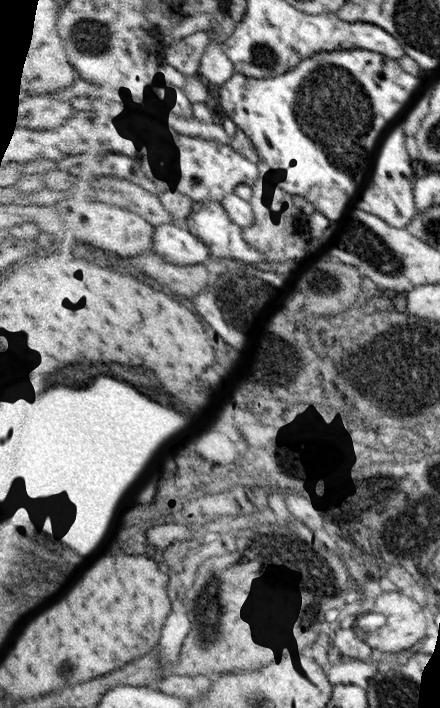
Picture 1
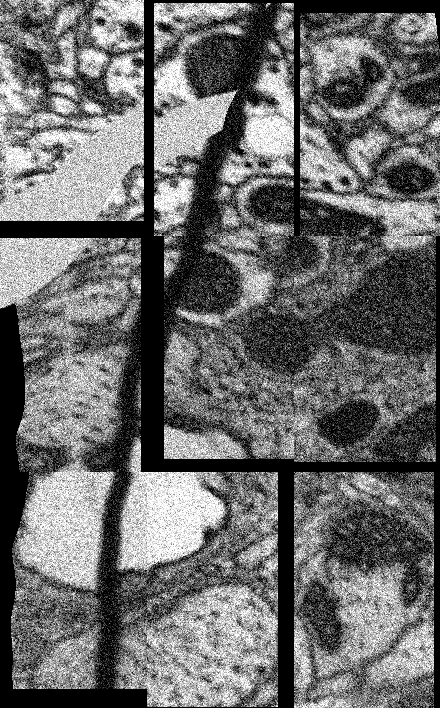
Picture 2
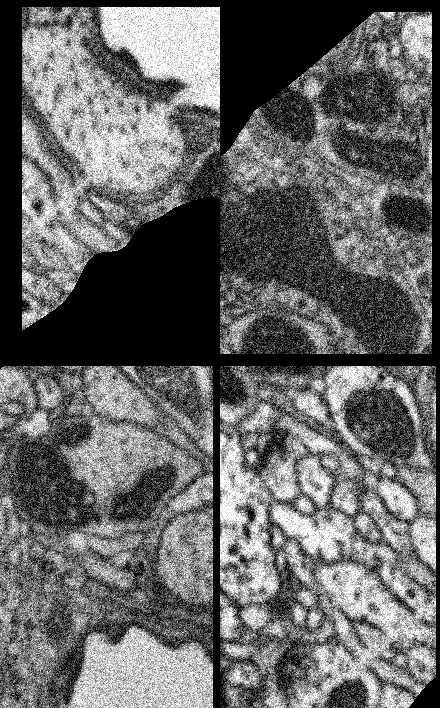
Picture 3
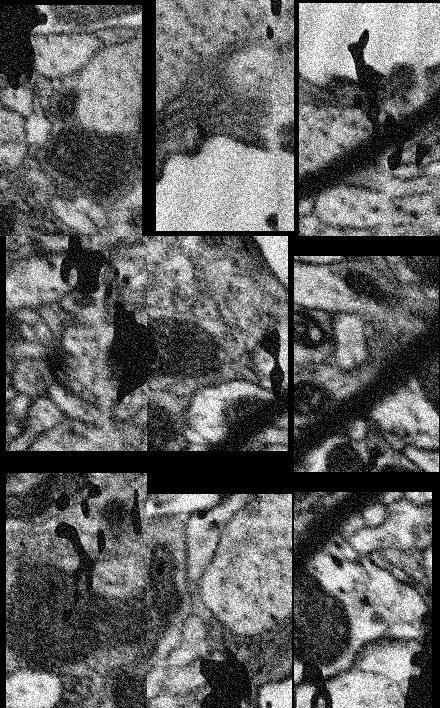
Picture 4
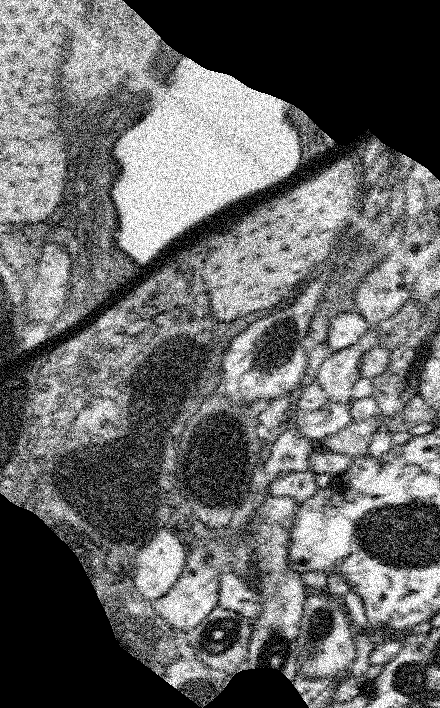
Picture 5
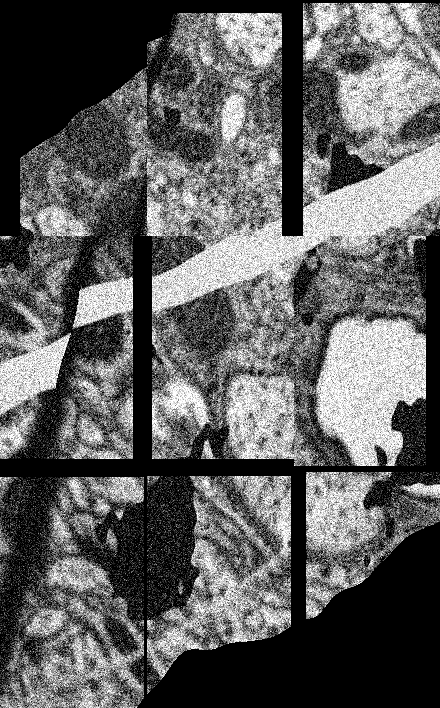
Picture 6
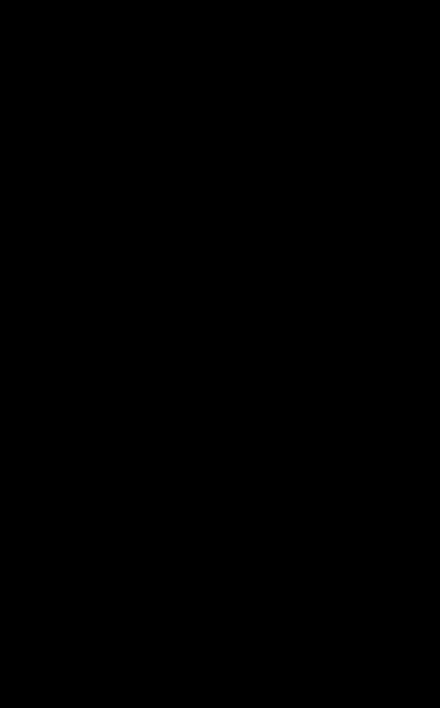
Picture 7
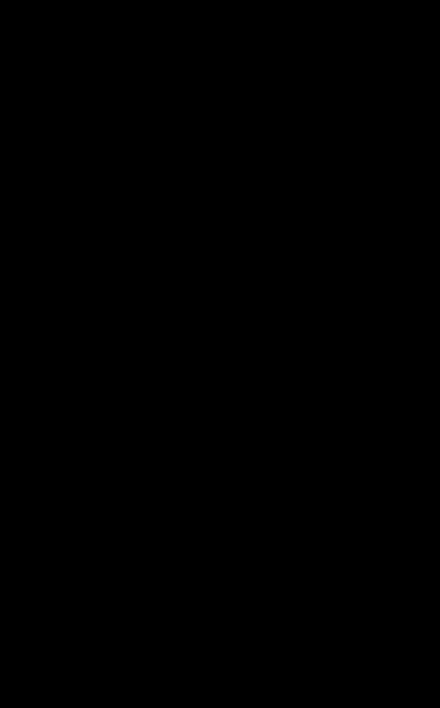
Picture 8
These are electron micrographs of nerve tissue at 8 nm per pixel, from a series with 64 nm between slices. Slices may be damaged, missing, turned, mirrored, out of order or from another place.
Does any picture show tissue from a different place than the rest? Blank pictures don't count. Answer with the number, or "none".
none

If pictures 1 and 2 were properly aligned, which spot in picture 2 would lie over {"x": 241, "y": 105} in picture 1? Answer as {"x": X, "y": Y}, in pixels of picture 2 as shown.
{"x": 132, "y": 84}

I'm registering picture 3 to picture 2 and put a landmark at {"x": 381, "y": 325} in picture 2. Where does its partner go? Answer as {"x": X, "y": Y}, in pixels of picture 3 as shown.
{"x": 297, "y": 241}

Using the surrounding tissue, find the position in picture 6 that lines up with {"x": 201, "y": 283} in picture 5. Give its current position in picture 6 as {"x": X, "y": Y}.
{"x": 272, "y": 373}

